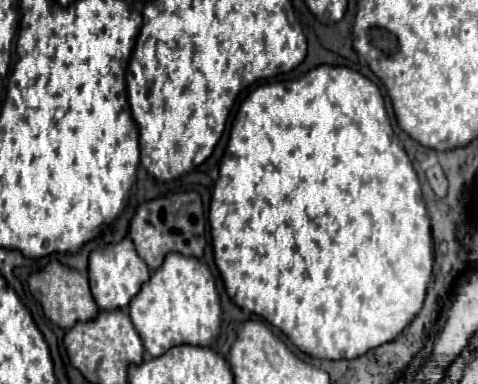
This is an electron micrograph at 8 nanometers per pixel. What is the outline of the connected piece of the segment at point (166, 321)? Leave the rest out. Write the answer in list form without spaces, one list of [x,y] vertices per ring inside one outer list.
[[[167,253],[161,269],[155,269],[149,281],[143,283],[141,291],[131,299],[129,317],[143,339],[145,349],[153,357],[159,357],[169,347],[181,343],[209,345],[209,341],[219,335],[221,317],[219,295],[209,267],[201,259]]]

